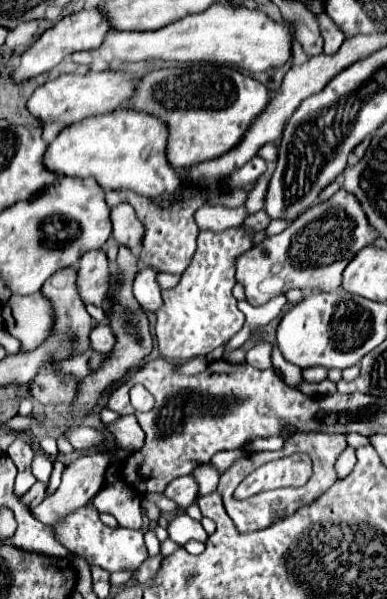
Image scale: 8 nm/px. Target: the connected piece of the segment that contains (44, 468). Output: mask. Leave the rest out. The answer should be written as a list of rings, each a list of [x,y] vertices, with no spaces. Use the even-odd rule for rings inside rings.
[[[35,455],[33,459],[33,475],[37,477],[37,481],[43,481],[43,485],[47,487],[49,485],[49,477],[51,477],[51,461],[41,457],[41,455]]]

